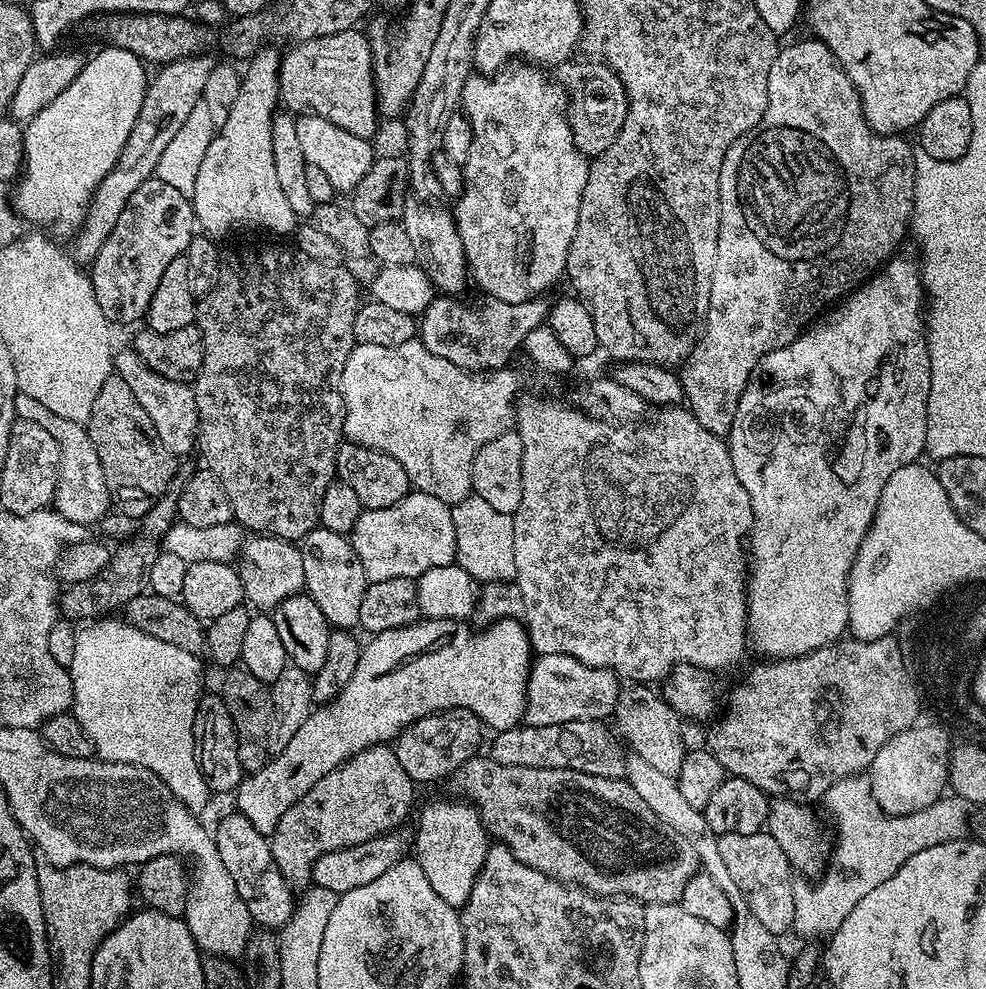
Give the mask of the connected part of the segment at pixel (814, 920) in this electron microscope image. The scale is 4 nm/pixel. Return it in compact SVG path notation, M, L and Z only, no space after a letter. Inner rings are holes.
M864 774L836 780L828 791L827 804L828 812L836 823L834 862L827 865L824 880L812 882L817 884L804 878L795 881L792 923L795 935L829 937L838 930L838 926L842 926L842 922L846 922L850 910L854 910L866 894L882 886L886 878L894 878L902 864L908 858L914 858L918 850L965 839L970 832L970 808L959 796L952 794L935 800L926 806L926 810L918 810L914 814L887 816L874 798L871 779Z

